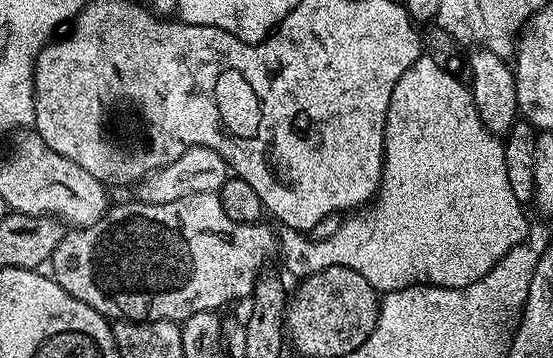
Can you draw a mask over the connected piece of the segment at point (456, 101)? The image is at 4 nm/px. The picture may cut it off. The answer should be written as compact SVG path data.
M429 56L418 58L412 64L412 68L408 68L408 72L404 72L404 76L400 76L400 80L392 92L392 100L388 104L386 122L394 122L394 126L390 126L390 146L406 146L406 158L430 158L430 170L434 170L434 194L418 194L418 190L414 190L414 194L410 194L410 190L402 190L402 182L406 182L406 174L402 174L402 178L398 178L398 174L394 174L394 170L398 170L398 166L394 166L394 162L402 162L402 170L406 170L406 158L394 158L394 154L384 152L382 154L381 181L377 186L376 197L372 202L374 207L371 210L362 208L351 213L347 217L351 218L339 230L332 231L327 238L322 238L319 242L290 242L287 244L286 270L290 274L295 274L295 279L307 278L316 272L324 272L333 266L343 266L344 268L352 268L352 272L360 272L360 276L364 276L364 280L368 280L368 284L372 284L372 288L379 292L403 290L415 284L462 290L468 284L483 278L507 252L516 248L516 244L527 241L532 222L531 219L526 219L526 214L522 211L525 210L524 203L516 200L512 187L508 185L508 168L504 168L503 139L491 134L480 120L480 116L476 112L474 98L470 95L469 85L465 81L462 83L460 79L453 78L434 58L429 58Z

